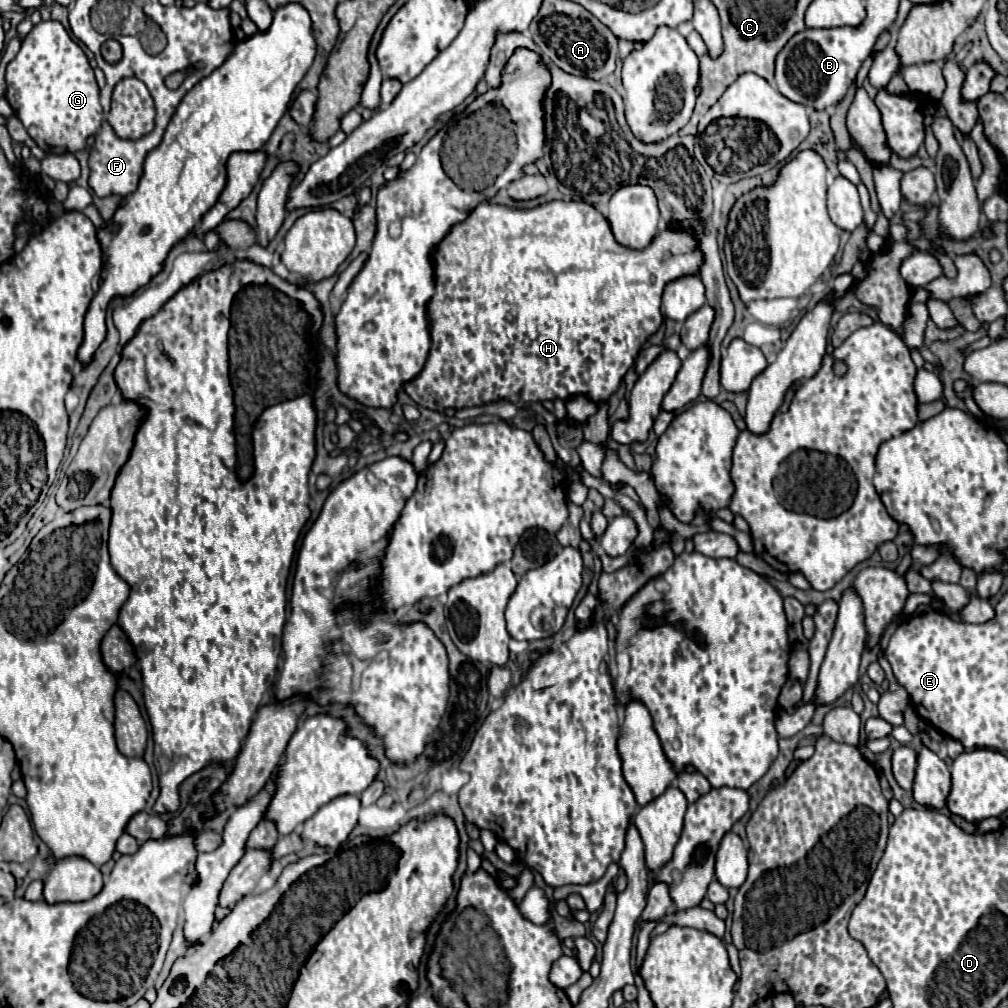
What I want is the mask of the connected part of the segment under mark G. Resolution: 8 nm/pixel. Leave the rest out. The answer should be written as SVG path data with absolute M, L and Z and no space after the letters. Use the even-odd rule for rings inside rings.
M40 22L32 28L32 32L22 40L20 52L6 68L6 100L14 108L14 114L24 124L30 138L48 154L76 154L86 148L86 140L90 136L100 134L100 126L104 122L104 110L100 104L100 88L94 76L94 70L84 54L84 50L70 38L66 28L56 22Z

